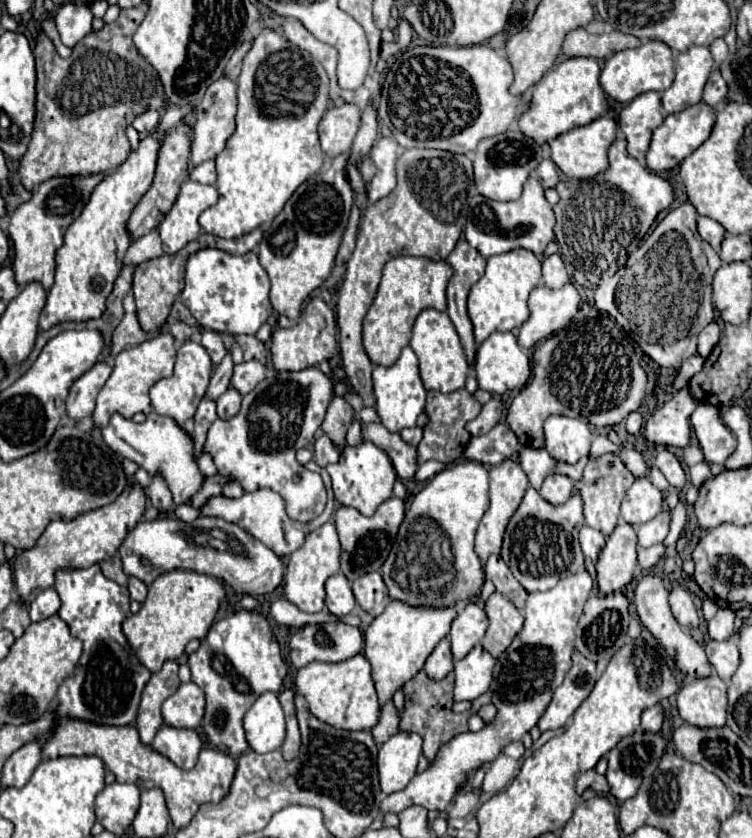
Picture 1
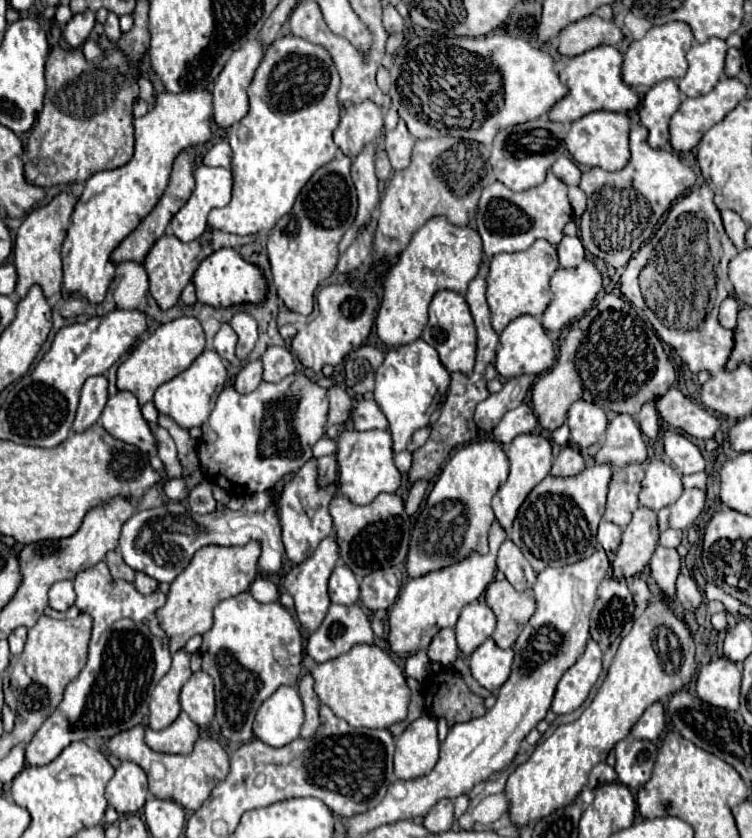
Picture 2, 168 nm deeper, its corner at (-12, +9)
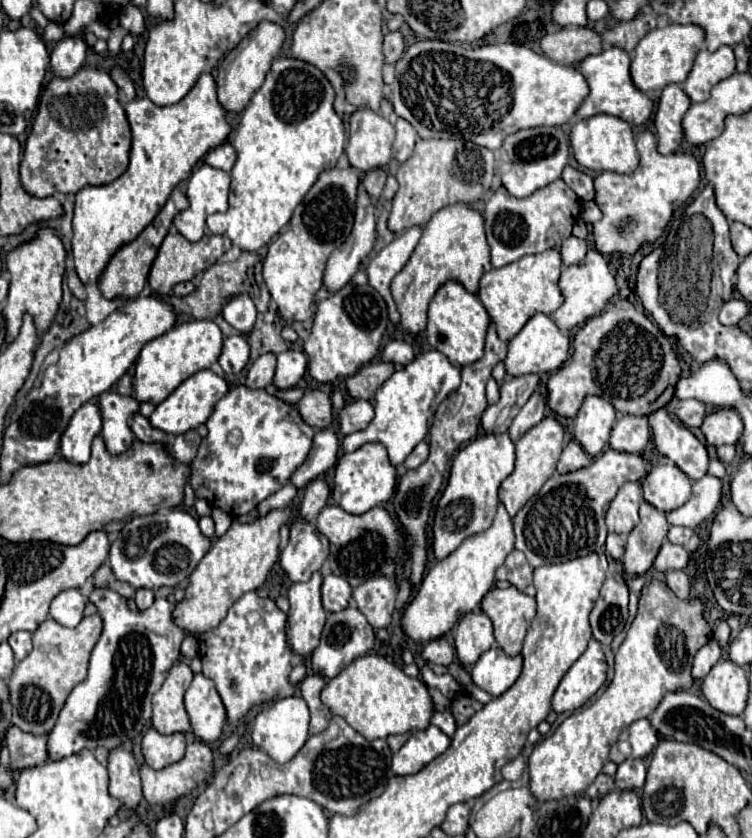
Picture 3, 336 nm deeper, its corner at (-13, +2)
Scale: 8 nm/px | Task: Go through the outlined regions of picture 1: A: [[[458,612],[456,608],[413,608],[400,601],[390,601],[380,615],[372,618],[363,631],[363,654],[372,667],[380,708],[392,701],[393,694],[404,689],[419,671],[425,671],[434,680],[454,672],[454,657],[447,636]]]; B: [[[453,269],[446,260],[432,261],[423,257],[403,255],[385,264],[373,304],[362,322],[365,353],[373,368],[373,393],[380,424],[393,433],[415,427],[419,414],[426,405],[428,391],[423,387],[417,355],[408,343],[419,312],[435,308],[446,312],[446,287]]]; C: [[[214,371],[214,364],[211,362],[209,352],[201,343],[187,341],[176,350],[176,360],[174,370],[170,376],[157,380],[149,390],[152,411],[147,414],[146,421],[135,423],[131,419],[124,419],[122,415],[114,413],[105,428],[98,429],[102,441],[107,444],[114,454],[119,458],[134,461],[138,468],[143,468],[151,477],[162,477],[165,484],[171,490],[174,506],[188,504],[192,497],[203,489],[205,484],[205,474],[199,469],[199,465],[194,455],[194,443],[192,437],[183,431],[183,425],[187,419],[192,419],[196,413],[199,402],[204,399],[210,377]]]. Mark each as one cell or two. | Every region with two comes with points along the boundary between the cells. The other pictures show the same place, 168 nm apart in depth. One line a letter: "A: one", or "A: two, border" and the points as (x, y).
A: two, border (446, 637), (426, 657), (422, 670)
B: two, border (407, 346), (390, 366), (374, 366)
C: two, border (152, 410), (159, 414), (170, 416), (180, 426)

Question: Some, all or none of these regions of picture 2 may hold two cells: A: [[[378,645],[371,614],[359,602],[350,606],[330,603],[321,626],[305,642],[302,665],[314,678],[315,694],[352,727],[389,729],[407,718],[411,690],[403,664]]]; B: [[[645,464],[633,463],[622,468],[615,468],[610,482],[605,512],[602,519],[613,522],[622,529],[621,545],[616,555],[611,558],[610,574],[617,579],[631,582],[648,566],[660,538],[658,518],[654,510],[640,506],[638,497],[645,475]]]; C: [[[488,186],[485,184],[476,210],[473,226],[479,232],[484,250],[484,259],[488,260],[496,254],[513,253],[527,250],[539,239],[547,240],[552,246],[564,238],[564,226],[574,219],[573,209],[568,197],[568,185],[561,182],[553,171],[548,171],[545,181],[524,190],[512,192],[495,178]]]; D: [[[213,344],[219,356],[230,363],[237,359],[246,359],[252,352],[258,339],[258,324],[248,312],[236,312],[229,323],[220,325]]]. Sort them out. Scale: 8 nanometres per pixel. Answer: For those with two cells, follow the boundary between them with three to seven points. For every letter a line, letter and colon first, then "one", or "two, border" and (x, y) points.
A: two, border (375, 642), (355, 643), (343, 653), (322, 663), (305, 656)
B: two, border (639, 505), (632, 512), (631, 518), (622, 529)
C: one
D: two, border (228, 323), (237, 336), (235, 346), (236, 357)

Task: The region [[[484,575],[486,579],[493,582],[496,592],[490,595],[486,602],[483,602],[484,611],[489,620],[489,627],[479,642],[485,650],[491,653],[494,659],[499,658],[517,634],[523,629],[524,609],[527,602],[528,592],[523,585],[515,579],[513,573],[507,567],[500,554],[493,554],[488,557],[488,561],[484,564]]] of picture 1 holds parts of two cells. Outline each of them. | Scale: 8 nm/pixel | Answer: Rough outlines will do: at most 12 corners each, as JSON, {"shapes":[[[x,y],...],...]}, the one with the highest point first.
{"shapes":[[[500,554],[484,564],[496,592],[524,612],[528,592]],[[499,592],[482,604],[479,643],[497,659],[523,629],[524,614]]]}

